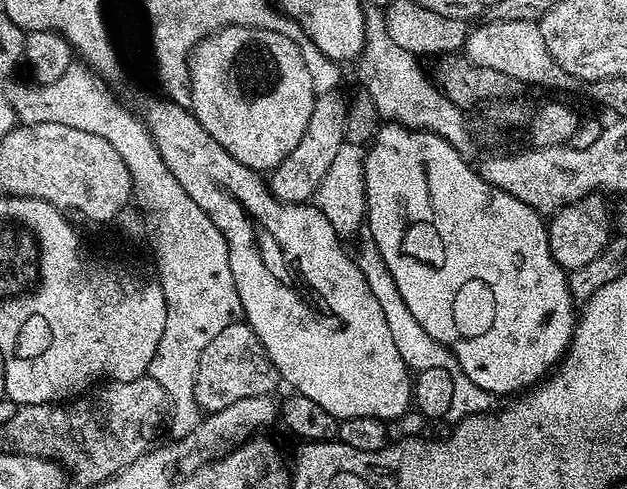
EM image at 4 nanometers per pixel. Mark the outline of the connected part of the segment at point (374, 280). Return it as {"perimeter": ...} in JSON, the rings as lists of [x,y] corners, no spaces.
{"perimeter":[[[365,236],[361,241],[358,251],[354,253],[357,267],[360,269],[364,281],[371,288],[372,295],[376,298],[376,303],[380,306],[380,311],[384,313],[384,319],[387,320],[388,327],[391,328],[392,339],[399,348],[400,357],[413,372],[420,372],[424,369],[444,367],[454,374],[452,403],[449,404],[445,420],[450,423],[457,423],[470,417],[473,413],[489,413],[495,408],[495,394],[484,391],[484,387],[476,387],[468,375],[464,375],[459,367],[458,360],[446,345],[440,344],[438,340],[432,339],[430,335],[415,320],[412,319],[408,307],[405,306],[400,296],[400,291],[396,289],[395,280],[392,279],[392,273],[388,271],[387,264],[384,263],[383,256],[380,255],[379,248],[375,241],[369,236]]]}

